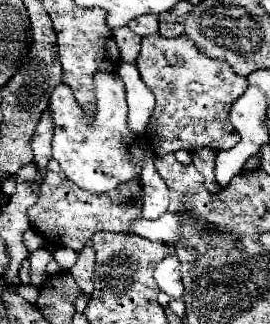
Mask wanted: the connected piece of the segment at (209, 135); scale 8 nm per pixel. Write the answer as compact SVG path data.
M151 35L151 37L143 37L143 49L137 57L137 69L139 69L145 85L157 97L155 111L153 111L147 131L145 131L147 143L155 155L163 157L165 153L173 153L179 149L193 153L201 147L213 147L213 149L221 151L221 149L231 149L241 141L239 133L235 131L235 127L229 121L229 109L245 93L247 77L233 73L233 69L225 61L217 61L217 59L211 59L211 57L199 53L199 49L195 47L195 43L189 37L181 35L175 39L163 39L161 35Z

